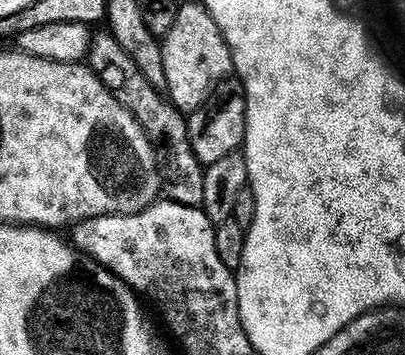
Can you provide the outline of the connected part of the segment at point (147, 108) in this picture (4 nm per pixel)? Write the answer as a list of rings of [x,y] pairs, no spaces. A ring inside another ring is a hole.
[[[104,33],[92,39],[87,59],[88,65],[94,74],[101,76],[106,86],[110,88],[121,86],[121,90],[119,89],[121,103],[141,121],[141,126],[150,138],[158,143],[166,142],[169,145],[169,158],[177,169],[177,187],[174,188],[172,197],[184,206],[202,207],[206,167],[201,165],[193,151],[191,129],[189,130],[188,124],[185,123],[188,121],[179,116],[178,111],[145,79],[143,72],[139,72],[135,60],[131,60],[131,56],[123,52],[123,48],[113,38],[112,33]]]

